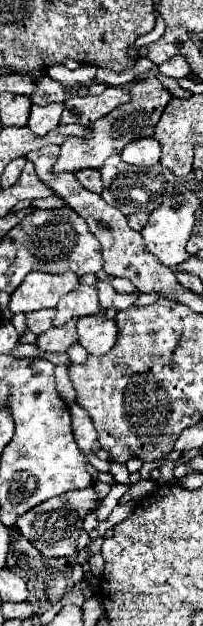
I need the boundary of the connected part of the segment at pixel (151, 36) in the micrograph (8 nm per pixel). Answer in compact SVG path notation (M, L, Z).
M159 16L159 22L155 24L155 30L153 32L149 32L149 34L145 34L145 36L141 36L137 42L135 42L135 46L131 48L131 56L135 56L137 54L137 50L141 48L141 46L147 46L147 44L151 44L151 42L155 42L155 40L159 40L161 36L163 36L163 32L165 32L165 20Z

